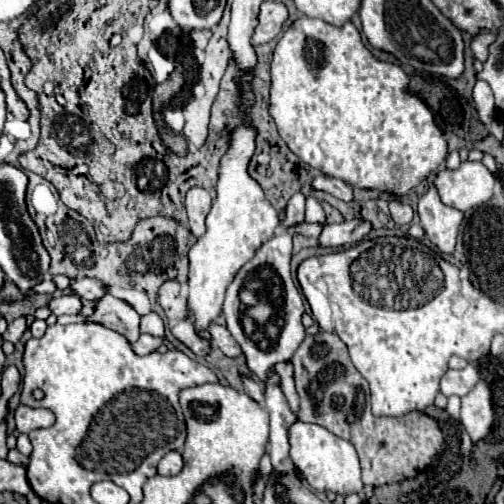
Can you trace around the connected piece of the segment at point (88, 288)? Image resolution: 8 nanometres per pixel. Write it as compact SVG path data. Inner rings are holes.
M78 278L78 280L72 280L72 286L70 286L80 298L84 300L98 300L106 294L106 286L100 282L100 280L94 280L94 278Z

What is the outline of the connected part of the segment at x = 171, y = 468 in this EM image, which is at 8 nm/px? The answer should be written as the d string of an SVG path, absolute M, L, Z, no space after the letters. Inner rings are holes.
M168 452L160 464L158 464L158 474L162 476L176 476L184 468L184 460L180 452Z

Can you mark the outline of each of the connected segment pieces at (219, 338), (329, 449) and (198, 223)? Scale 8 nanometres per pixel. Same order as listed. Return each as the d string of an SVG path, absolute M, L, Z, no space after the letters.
M210 324L210 336L212 336L212 344L218 346L226 356L236 358L242 354L242 348L238 348L238 342L230 336L226 326L220 324Z
M298 420L290 428L290 446L292 446L290 456L292 456L298 472L302 472L304 480L318 494L336 492L340 496L346 496L346 494L358 494L362 490L364 484L360 480L358 454L348 440L334 436L332 432L328 432L326 428L322 428L318 424L304 424Z
M192 188L186 194L188 222L190 222L190 232L194 236L202 236L206 232L204 220L206 220L206 214L210 212L210 206L212 206L212 198L210 198L208 190L204 190L204 188Z

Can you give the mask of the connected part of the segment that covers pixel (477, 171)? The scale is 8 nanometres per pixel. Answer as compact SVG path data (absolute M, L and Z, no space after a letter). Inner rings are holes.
M462 162L456 170L442 170L436 176L436 188L444 204L458 210L470 210L494 196L494 174L482 162Z

